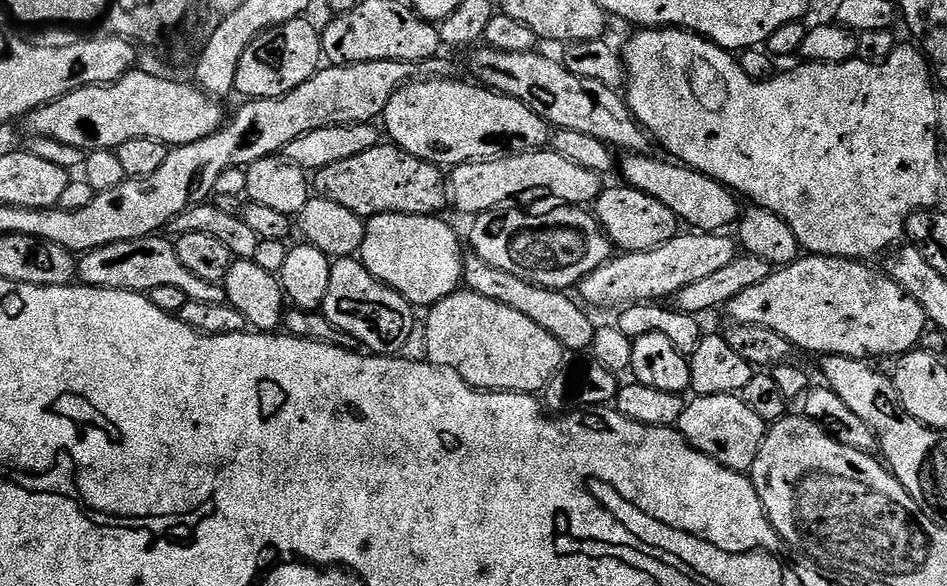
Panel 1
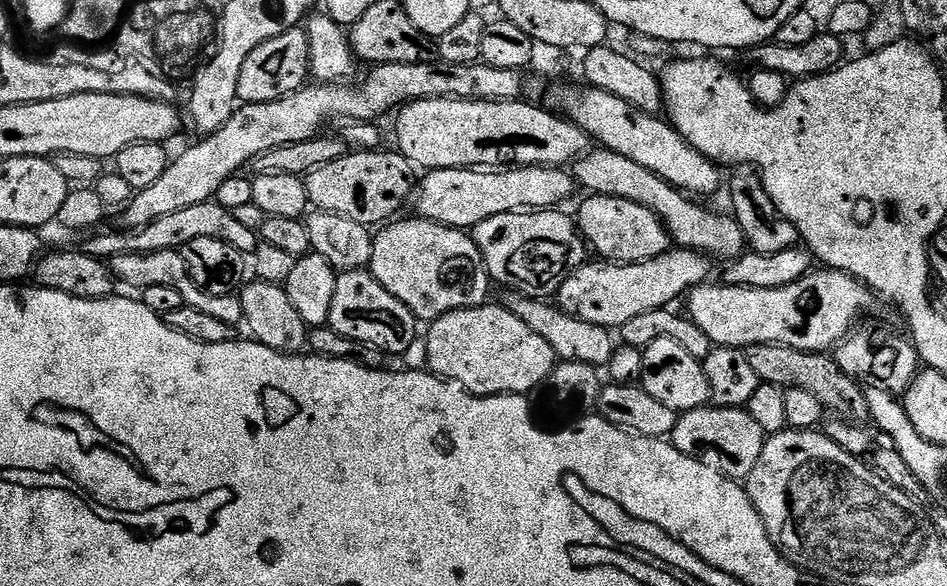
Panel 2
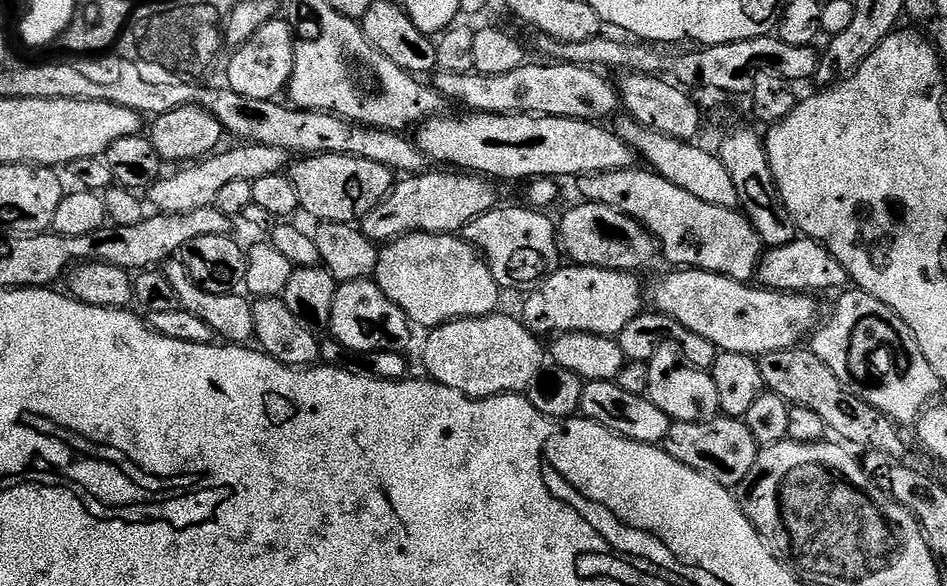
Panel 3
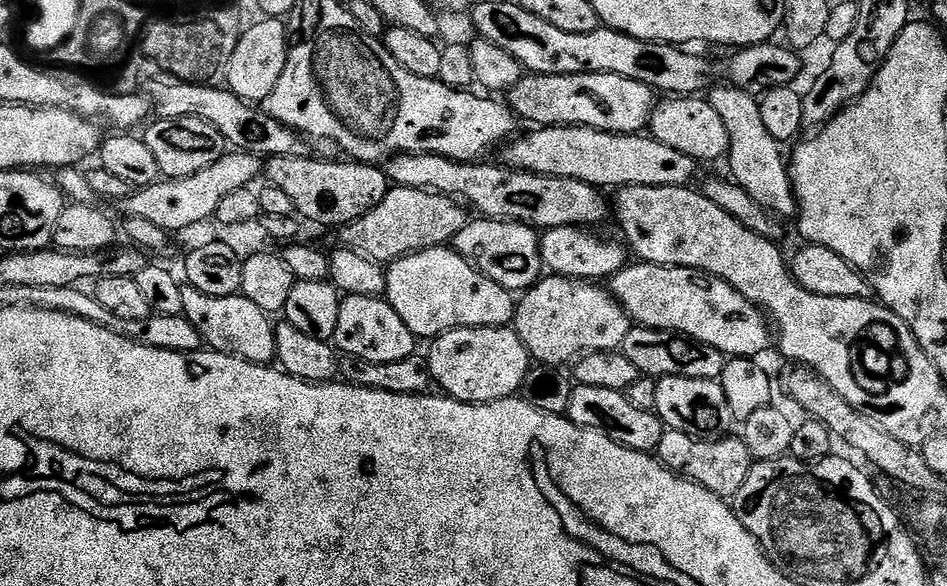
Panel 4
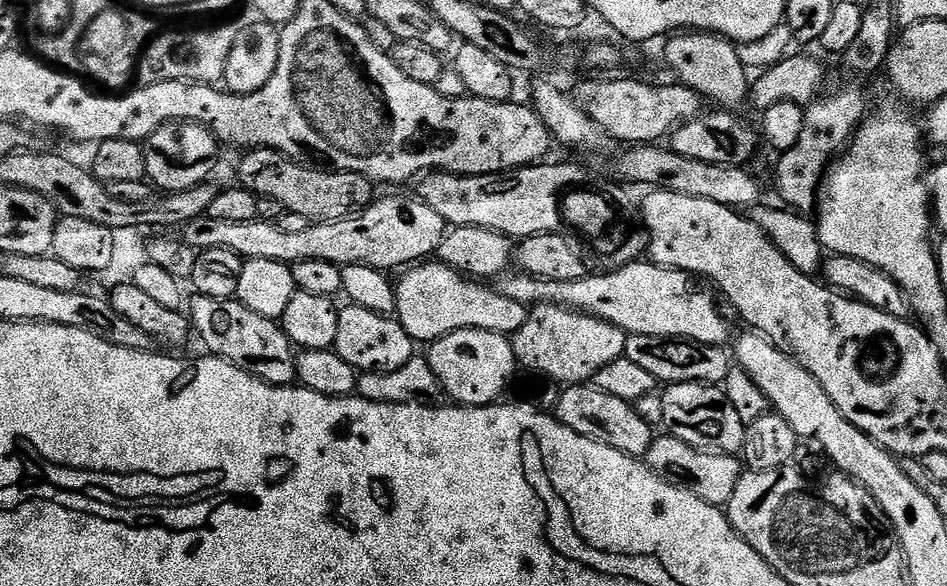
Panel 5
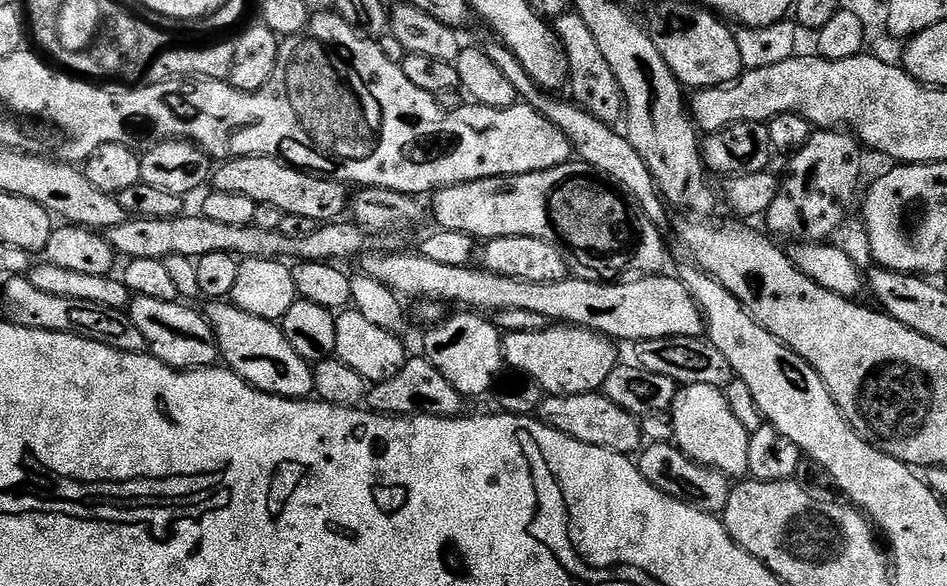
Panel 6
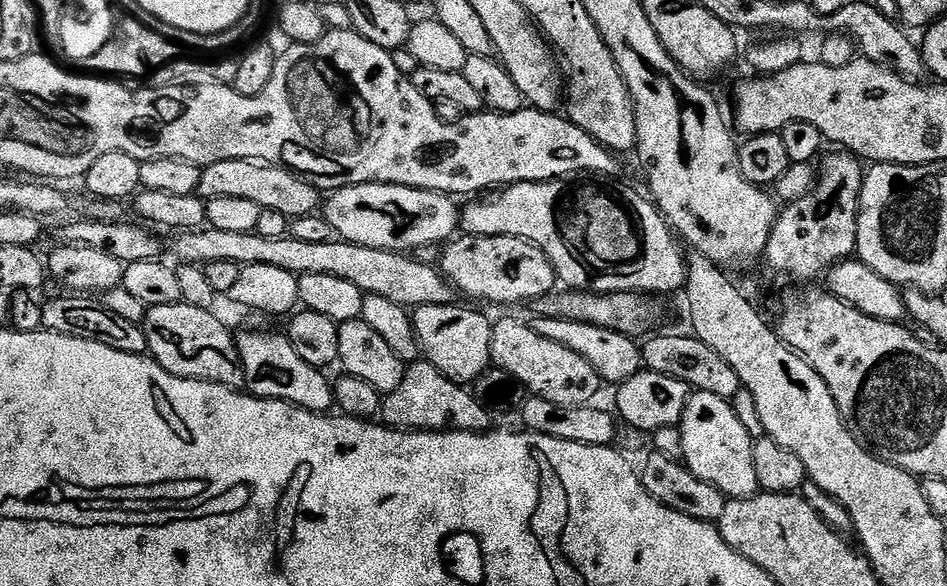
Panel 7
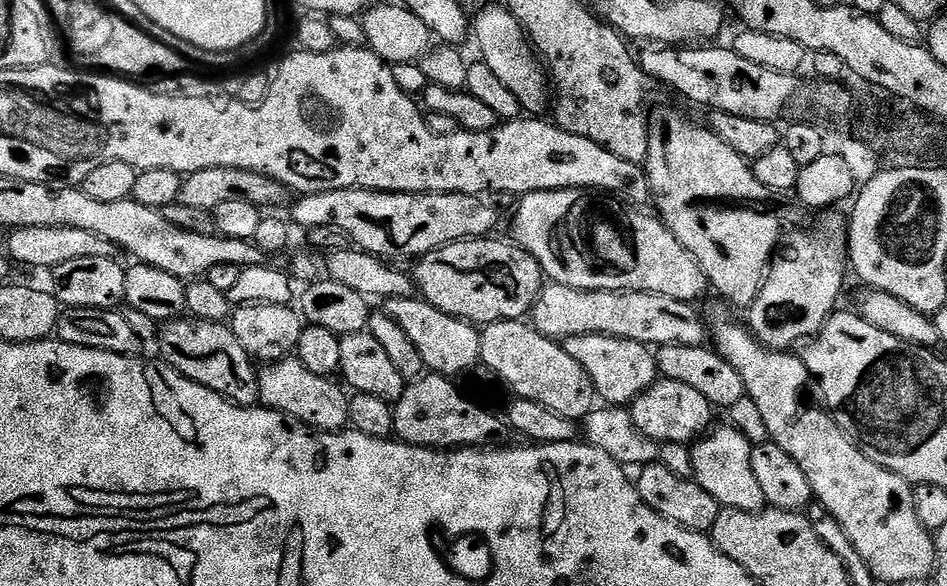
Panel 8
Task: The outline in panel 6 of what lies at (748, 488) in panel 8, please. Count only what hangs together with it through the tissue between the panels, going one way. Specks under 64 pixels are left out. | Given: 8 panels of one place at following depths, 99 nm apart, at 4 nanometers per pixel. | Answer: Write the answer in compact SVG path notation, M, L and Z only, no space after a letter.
M690 384L679 389L676 402L670 413L674 426L675 445L681 448L691 460L718 468L729 478L744 478L749 475L750 446L749 433L734 418L727 395L721 389L705 384Z

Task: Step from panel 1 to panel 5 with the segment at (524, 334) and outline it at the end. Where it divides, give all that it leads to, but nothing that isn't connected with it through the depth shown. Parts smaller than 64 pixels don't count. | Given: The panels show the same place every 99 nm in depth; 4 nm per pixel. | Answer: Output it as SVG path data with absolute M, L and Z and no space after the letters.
M463 328L444 336L441 340L431 341L429 352L426 358L438 378L441 389L453 396L455 403L470 408L482 408L486 404L495 404L501 399L504 387L512 380L512 375L518 372L516 355L512 349L512 342L509 337L491 332L490 330L478 330L477 328Z

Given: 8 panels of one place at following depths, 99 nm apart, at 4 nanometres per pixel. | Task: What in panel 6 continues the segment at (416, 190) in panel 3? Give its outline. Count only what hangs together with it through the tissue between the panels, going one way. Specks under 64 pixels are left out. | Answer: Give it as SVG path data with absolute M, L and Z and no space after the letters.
M185 214L176 216L172 220L141 220L129 218L118 226L107 229L108 241L112 249L121 257L128 260L138 258L154 258L164 261L170 255L182 255L199 258L206 254L231 252L240 258L262 258L263 260L279 260L297 256L297 261L322 260L325 262L344 262L347 256L361 255L360 235L362 229L359 224L349 222L328 222L318 226L314 234L302 238L286 238L280 231L258 230L251 224L246 226L225 226L222 222L214 222L202 214Z

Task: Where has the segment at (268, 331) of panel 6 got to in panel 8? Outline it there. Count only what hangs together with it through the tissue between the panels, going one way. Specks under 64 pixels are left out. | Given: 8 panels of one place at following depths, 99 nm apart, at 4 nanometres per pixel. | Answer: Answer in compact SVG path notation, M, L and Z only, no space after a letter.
M285 358L265 363L259 369L258 379L260 382L259 403L263 407L283 412L285 416L299 420L300 423L308 425L313 430L339 432L349 427L349 393L339 383L332 384L336 382L329 377L310 374L310 370L306 370L306 366L302 366L300 360Z

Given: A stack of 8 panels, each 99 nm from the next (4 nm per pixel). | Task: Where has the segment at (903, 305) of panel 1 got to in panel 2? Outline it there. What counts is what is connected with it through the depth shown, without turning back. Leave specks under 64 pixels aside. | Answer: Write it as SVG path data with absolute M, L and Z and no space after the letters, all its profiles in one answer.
M813 270L796 282L790 282L788 286L778 286L774 290L733 288L720 282L712 283L705 282L687 293L687 315L699 326L702 334L711 338L713 345L741 350L754 344L781 344L803 352L824 352L839 344L852 331L857 321L863 317L860 315L874 301L874 294L861 280L844 272L831 270Z

